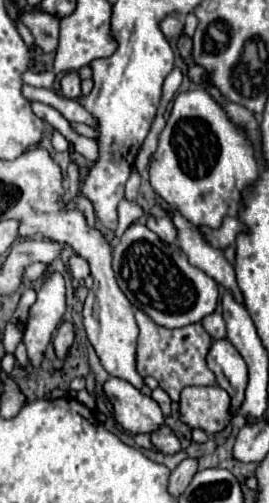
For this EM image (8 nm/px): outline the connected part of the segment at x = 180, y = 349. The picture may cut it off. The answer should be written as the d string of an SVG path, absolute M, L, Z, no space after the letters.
M137 310L135 320L139 326L137 342L137 372L147 378L149 374L157 378L159 386L169 394L173 402L179 402L181 390L185 386L215 386L215 374L207 368L207 352L211 350L213 338L207 336L201 324L191 324L185 328L167 330L157 326L145 312Z

